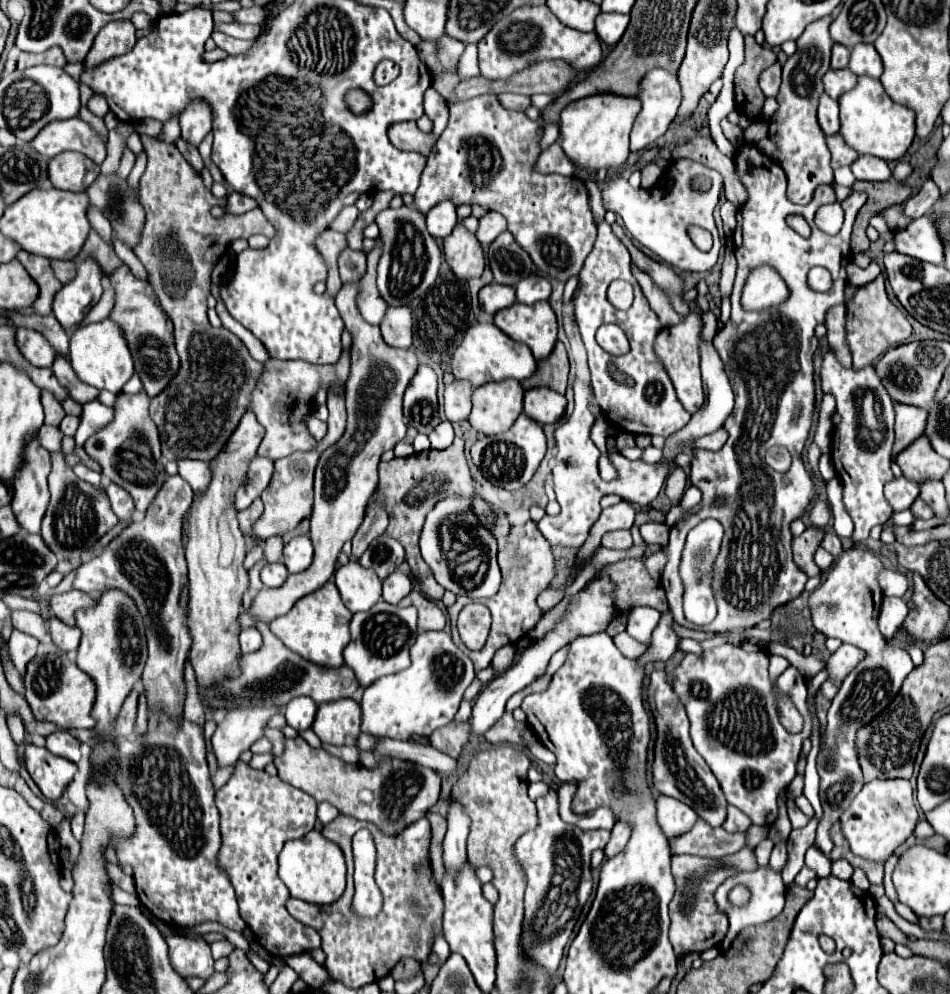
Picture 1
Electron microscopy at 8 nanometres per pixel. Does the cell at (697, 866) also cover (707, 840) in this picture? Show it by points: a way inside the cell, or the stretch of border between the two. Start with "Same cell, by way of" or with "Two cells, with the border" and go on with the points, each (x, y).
Two cells, with the border (671, 854), (686, 854), (716, 860), (728, 855), (733, 855), (734, 853), (737, 853), (738, 851), (740, 851), (740, 849), (743, 849), (746, 846)

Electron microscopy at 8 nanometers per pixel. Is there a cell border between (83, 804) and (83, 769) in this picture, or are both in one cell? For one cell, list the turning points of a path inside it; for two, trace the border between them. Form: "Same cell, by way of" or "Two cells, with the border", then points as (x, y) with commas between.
Same cell, by way of (81, 800)

